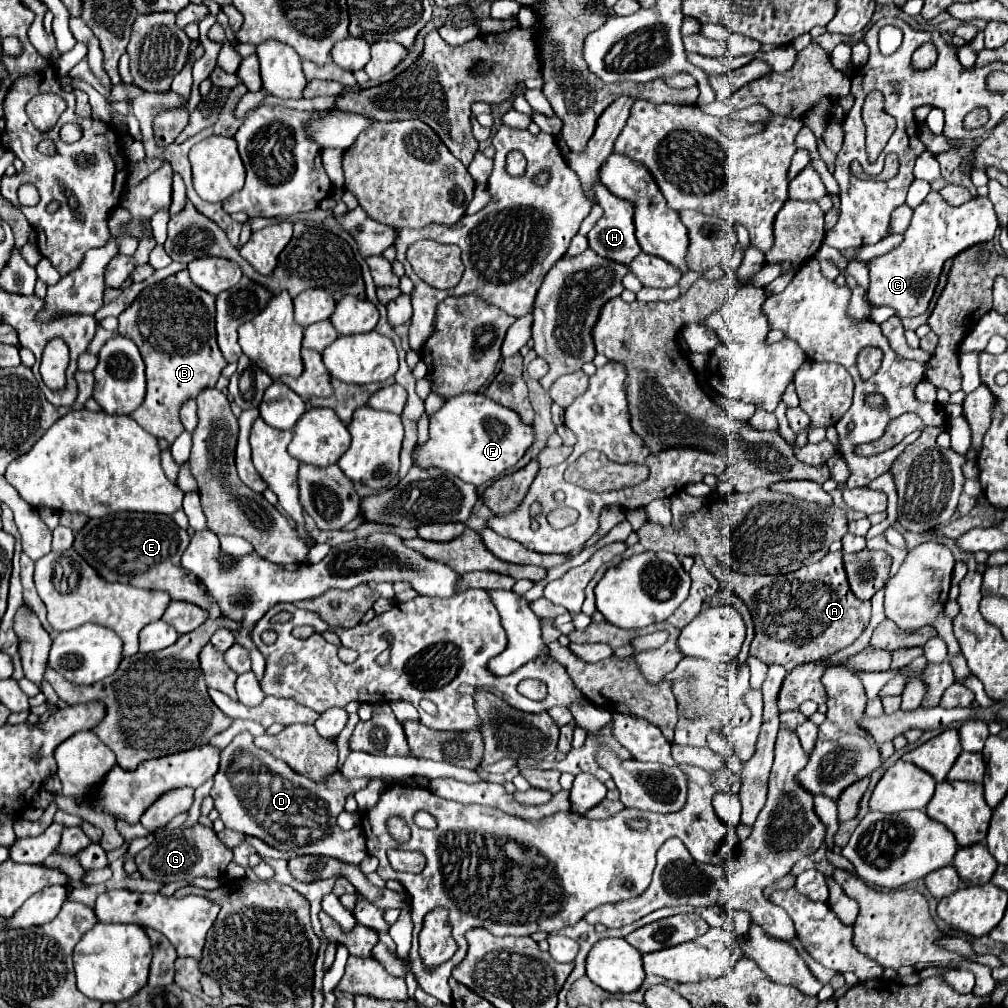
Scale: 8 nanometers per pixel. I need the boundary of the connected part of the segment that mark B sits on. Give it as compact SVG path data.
M177 272L153 286L147 286L135 302L119 316L119 334L133 340L143 356L147 366L147 394L145 402L131 414L131 418L155 438L163 438L173 444L175 438L183 432L183 424L179 422L179 410L187 398L197 398L199 390L207 386L215 386L223 366L227 360L223 358L217 340L215 340L215 296L195 286L189 278L189 272Z

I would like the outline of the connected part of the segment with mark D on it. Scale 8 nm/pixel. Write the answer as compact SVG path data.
M241 732L221 752L211 796L225 828L257 836L273 848L293 850L299 856L319 854L359 866L367 856L365 838L359 830L343 832L337 826L337 816L343 812L345 798L363 786L367 786L367 778L345 780L339 772L325 782L303 778L289 766L283 766L281 760L259 750L249 732Z

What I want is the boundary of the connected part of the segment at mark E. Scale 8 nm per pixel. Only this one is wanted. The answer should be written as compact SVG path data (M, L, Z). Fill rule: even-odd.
M117 512L115 516L93 518L75 534L73 548L83 560L97 570L107 582L123 582L145 590L163 590L173 600L187 600L209 612L209 618L219 618L221 610L203 590L195 574L187 574L181 566L181 554L189 544L189 534L167 514Z

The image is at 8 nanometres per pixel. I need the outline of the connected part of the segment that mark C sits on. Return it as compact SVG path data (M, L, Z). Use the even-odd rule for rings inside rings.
M931 190L915 208L913 220L905 232L905 240L891 252L869 260L869 300L875 306L891 306L899 318L919 316L927 310L943 262L961 250L993 240L997 230L997 214L989 198L972 198L961 206L949 206L939 192Z

